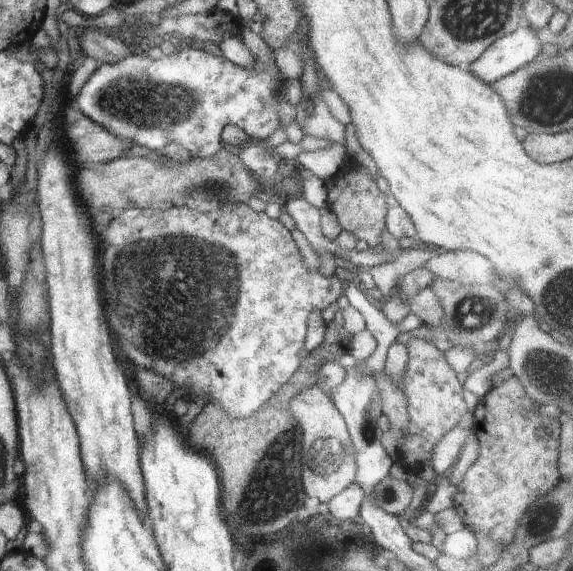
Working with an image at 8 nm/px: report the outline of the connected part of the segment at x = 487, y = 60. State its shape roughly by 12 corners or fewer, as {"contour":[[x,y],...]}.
{"contour":[[522,16],[469,66],[493,83],[534,62],[537,32]]}

